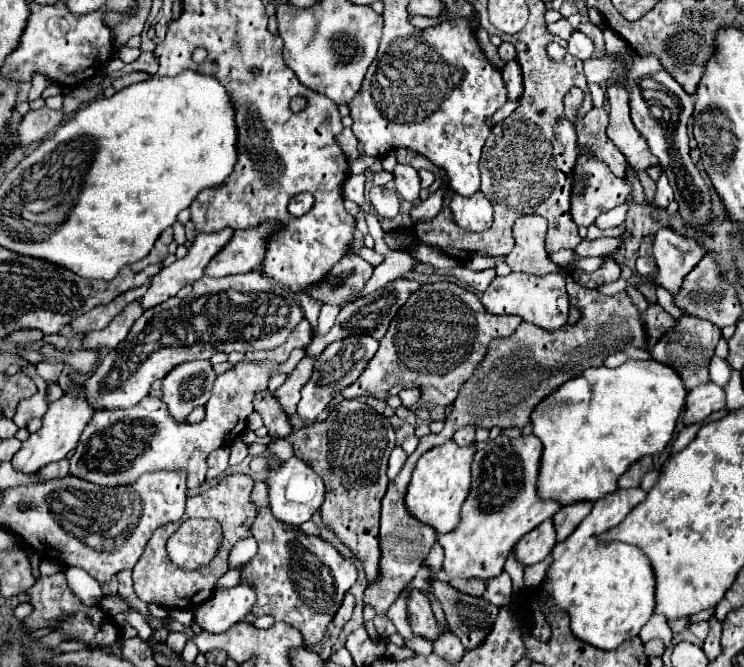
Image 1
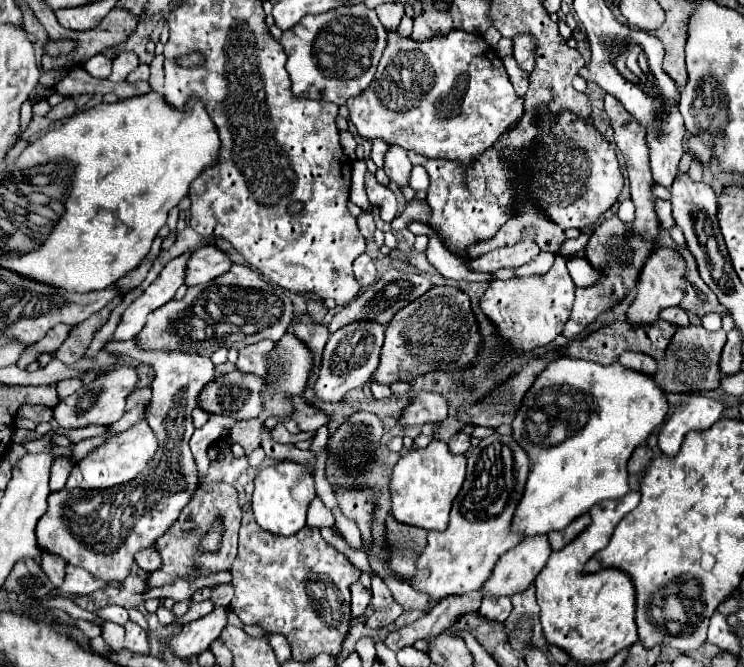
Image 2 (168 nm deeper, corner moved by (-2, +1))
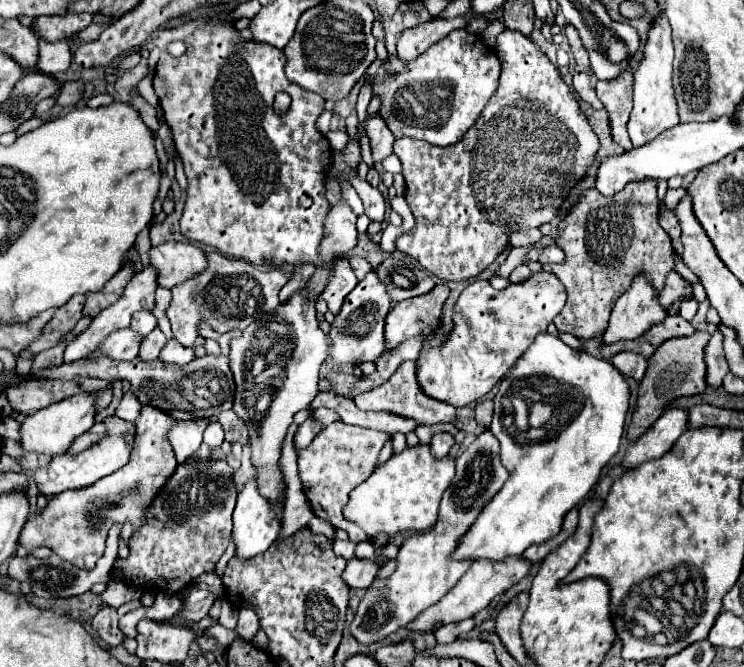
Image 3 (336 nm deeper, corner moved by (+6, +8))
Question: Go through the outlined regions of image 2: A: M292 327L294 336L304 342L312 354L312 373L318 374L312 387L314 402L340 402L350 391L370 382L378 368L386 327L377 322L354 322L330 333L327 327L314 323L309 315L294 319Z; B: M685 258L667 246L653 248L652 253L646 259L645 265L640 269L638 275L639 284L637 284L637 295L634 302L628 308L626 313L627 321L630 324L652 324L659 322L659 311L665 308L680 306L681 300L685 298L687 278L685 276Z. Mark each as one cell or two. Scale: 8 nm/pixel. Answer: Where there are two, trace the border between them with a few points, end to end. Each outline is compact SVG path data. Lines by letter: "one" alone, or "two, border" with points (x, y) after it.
A: two, border (330, 333), (321, 352), (317, 373)
B: one

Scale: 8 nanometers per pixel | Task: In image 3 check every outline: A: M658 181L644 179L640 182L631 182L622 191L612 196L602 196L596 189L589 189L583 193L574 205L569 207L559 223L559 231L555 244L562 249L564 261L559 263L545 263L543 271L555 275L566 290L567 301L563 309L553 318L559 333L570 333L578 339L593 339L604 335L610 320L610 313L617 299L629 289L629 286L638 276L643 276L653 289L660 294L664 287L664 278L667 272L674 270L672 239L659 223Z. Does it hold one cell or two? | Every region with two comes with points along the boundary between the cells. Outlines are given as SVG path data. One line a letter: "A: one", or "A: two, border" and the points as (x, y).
A: one

